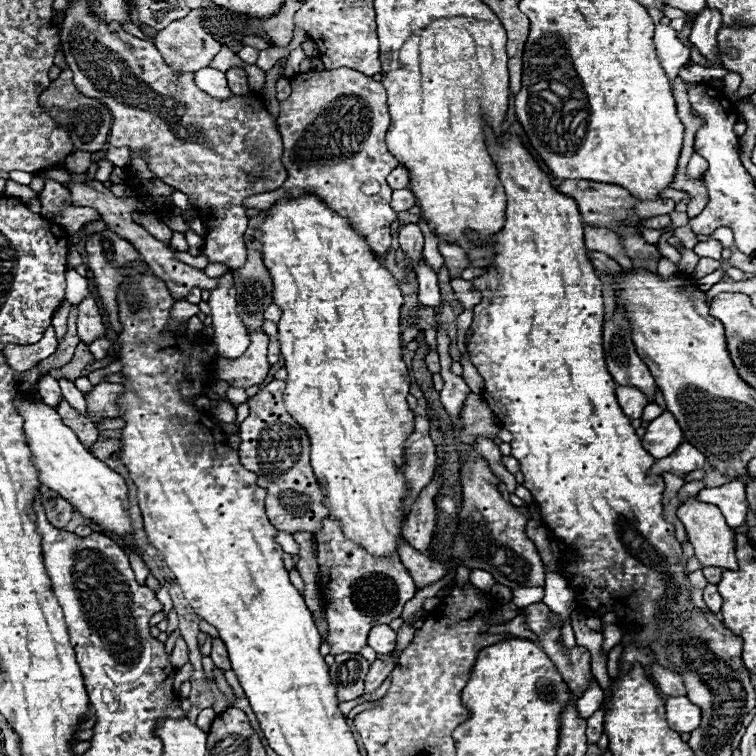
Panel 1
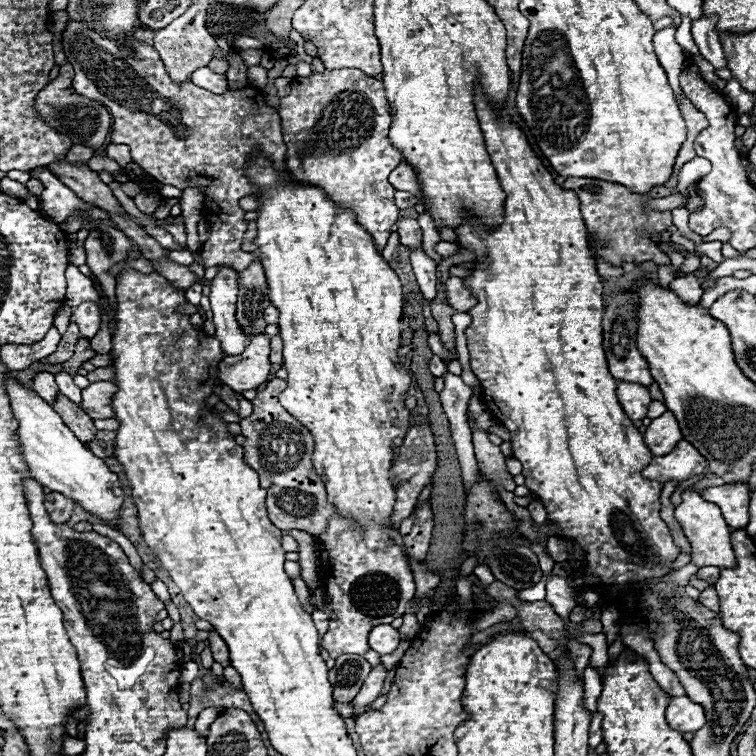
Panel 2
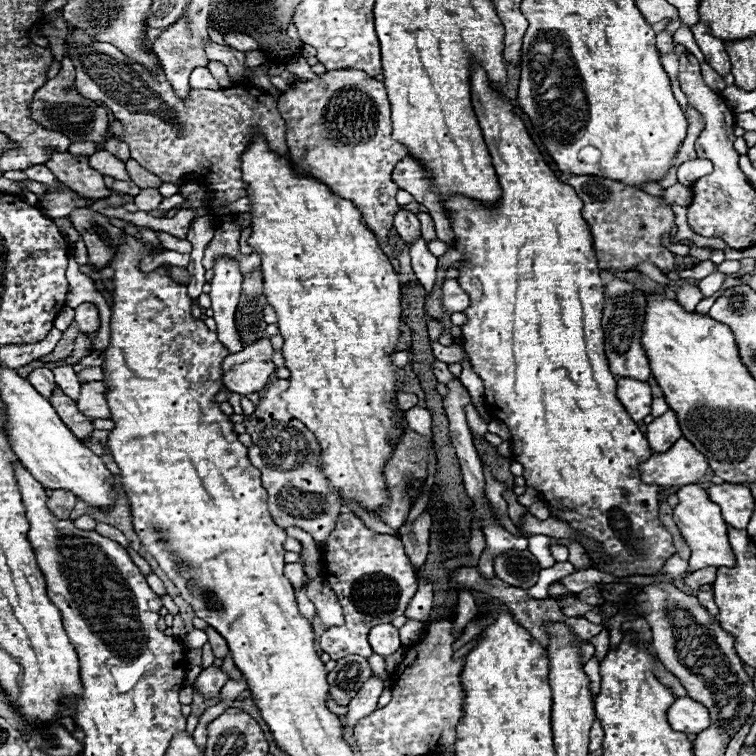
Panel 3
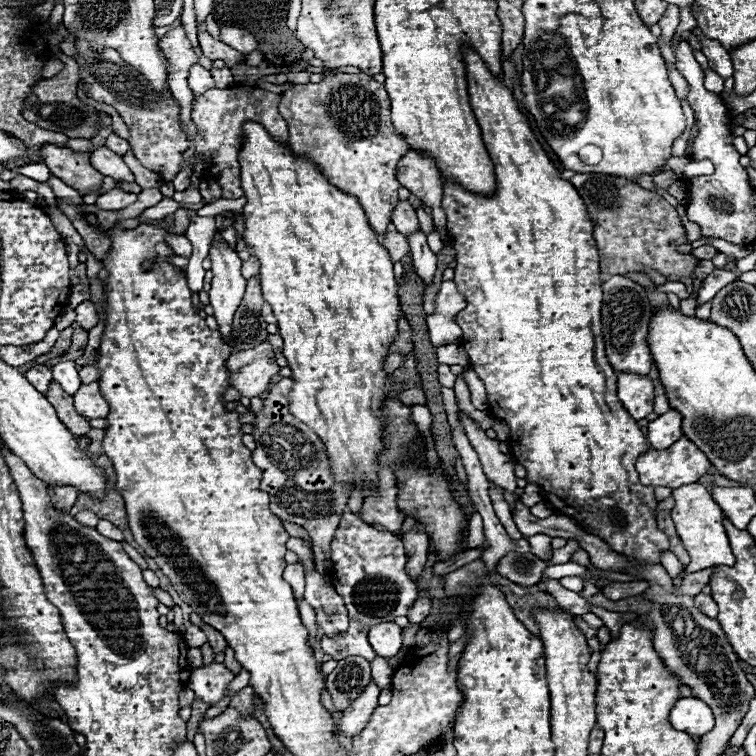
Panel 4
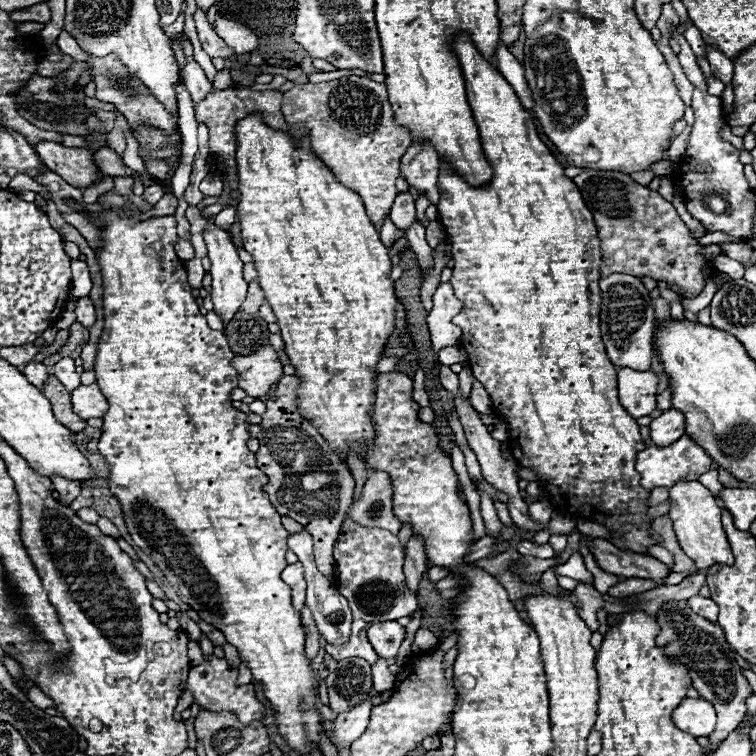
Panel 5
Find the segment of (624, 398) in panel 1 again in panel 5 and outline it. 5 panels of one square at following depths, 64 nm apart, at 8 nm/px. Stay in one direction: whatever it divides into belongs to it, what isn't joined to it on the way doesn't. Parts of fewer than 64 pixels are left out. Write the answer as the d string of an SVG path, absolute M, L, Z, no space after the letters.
M630 368L618 370L618 394L622 406L630 416L642 418L656 408L658 376L652 372L638 372Z

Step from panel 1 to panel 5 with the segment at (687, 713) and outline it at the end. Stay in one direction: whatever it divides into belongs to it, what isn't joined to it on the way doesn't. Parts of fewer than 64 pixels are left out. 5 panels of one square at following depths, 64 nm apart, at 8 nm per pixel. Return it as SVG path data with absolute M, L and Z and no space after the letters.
M684 698L672 712L676 728L692 736L708 736L716 726L716 712L710 702L702 698Z

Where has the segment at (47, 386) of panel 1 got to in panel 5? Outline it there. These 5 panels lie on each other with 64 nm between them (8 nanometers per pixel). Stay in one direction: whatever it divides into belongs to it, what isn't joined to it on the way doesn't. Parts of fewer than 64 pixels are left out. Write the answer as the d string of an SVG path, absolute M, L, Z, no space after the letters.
M30 362L30 364L26 364L26 368L24 368L24 376L30 380L30 384L34 384L36 388L44 388L46 386L46 378L50 376L48 374L48 370L46 370L46 366L44 364L40 364L40 362Z

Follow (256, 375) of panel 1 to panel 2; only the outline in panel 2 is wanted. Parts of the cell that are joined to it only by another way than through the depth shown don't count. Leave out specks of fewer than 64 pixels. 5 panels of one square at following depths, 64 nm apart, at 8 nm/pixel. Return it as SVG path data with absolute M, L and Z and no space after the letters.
M266 334L252 336L250 346L238 356L226 356L218 364L218 376L234 392L246 392L266 382L270 374L270 338Z

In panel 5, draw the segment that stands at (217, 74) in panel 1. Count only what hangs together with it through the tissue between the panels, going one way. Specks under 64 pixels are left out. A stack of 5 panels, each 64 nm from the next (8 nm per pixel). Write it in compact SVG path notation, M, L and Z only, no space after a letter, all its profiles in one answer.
M186 36L182 38L182 46L184 46L186 58L188 58L188 62L184 66L184 72L182 72L184 84L186 84L186 88L192 94L192 102L198 104L198 100L202 100L212 90L212 82L206 78L206 72L194 62L194 58L192 58L192 44L188 42Z

